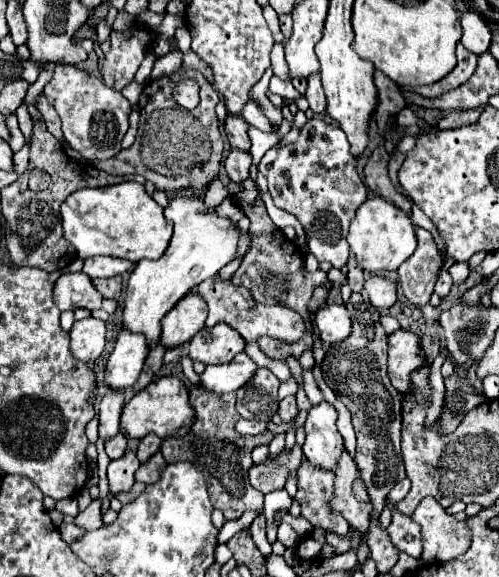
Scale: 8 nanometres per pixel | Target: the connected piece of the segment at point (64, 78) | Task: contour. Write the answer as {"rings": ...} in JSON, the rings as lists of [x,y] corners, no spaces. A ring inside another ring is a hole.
{"rings":[[[56,66],[52,80],[44,88],[44,96],[62,118],[66,142],[86,160],[106,160],[122,150],[132,104],[118,90],[106,86],[98,76],[76,66]]]}

